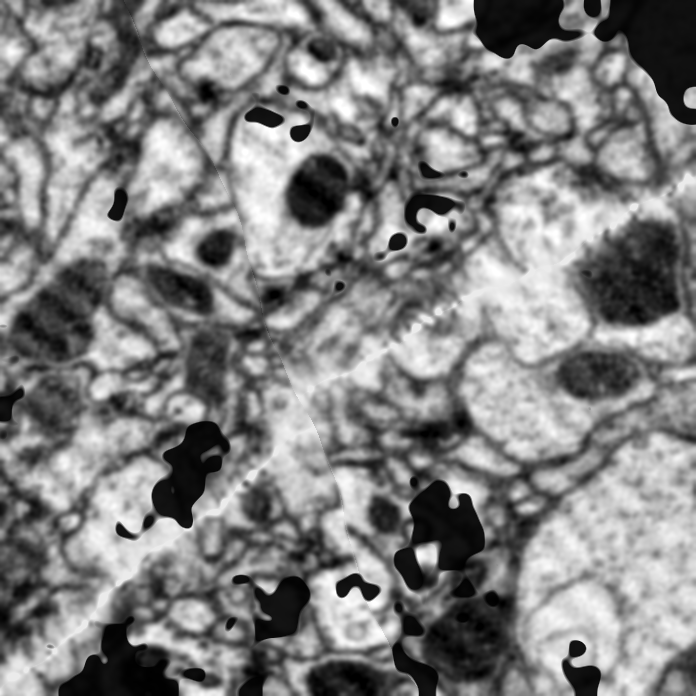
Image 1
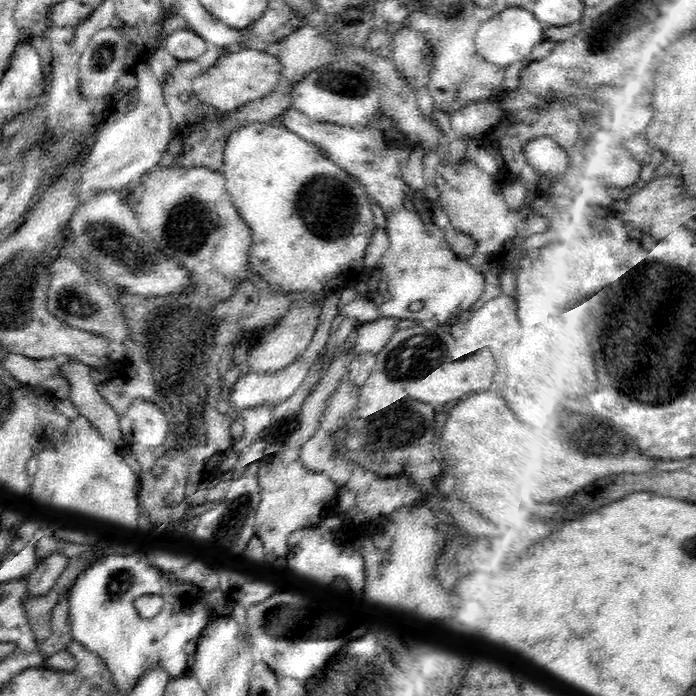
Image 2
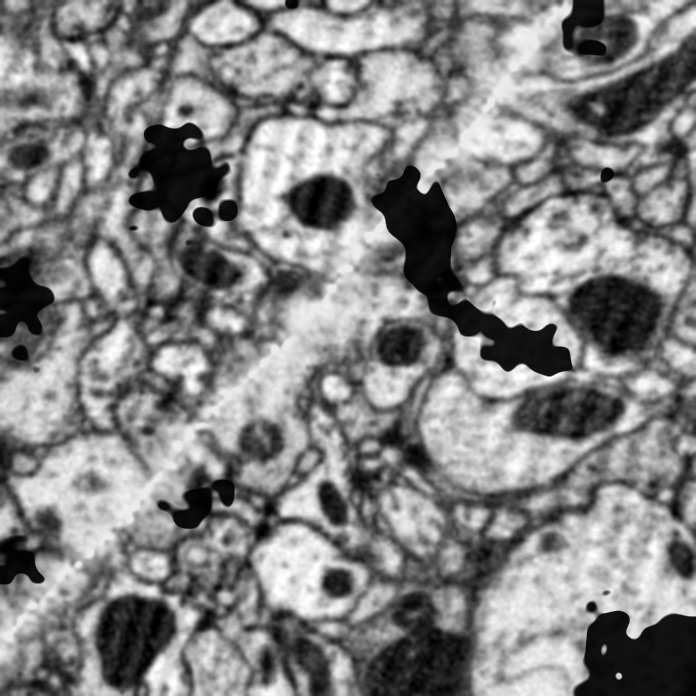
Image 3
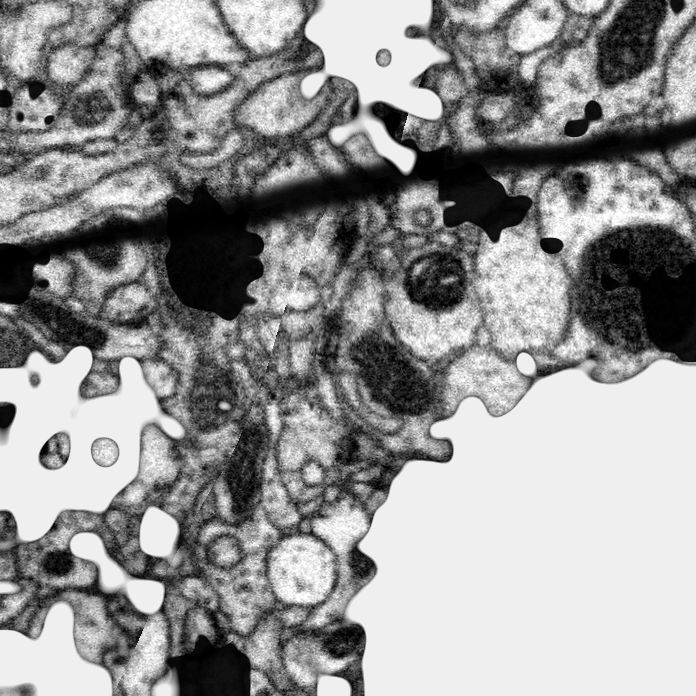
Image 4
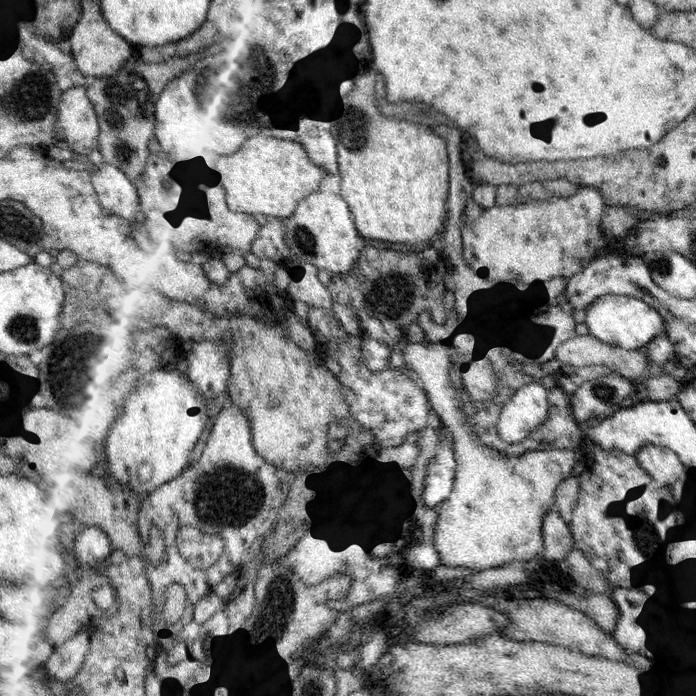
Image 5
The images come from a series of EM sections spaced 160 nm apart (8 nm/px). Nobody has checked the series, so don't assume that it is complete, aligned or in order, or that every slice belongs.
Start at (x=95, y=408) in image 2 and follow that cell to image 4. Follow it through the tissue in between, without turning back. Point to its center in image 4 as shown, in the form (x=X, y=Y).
(x=105, y=253)

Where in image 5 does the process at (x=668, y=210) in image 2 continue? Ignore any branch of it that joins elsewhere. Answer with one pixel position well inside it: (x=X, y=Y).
(x=98, y=51)

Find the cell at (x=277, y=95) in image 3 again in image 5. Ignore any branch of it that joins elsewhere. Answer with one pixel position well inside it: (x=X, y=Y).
(x=52, y=443)

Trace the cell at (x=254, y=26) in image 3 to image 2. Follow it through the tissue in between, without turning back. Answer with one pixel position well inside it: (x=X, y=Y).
(x=186, y=45)

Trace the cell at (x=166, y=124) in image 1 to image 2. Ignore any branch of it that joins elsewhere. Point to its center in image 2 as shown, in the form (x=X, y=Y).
(x=121, y=150)

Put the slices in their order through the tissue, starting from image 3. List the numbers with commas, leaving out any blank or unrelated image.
3, 1, 2, 4, 5

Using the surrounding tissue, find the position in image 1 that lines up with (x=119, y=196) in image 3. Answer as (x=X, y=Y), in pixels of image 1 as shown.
(x=114, y=256)

